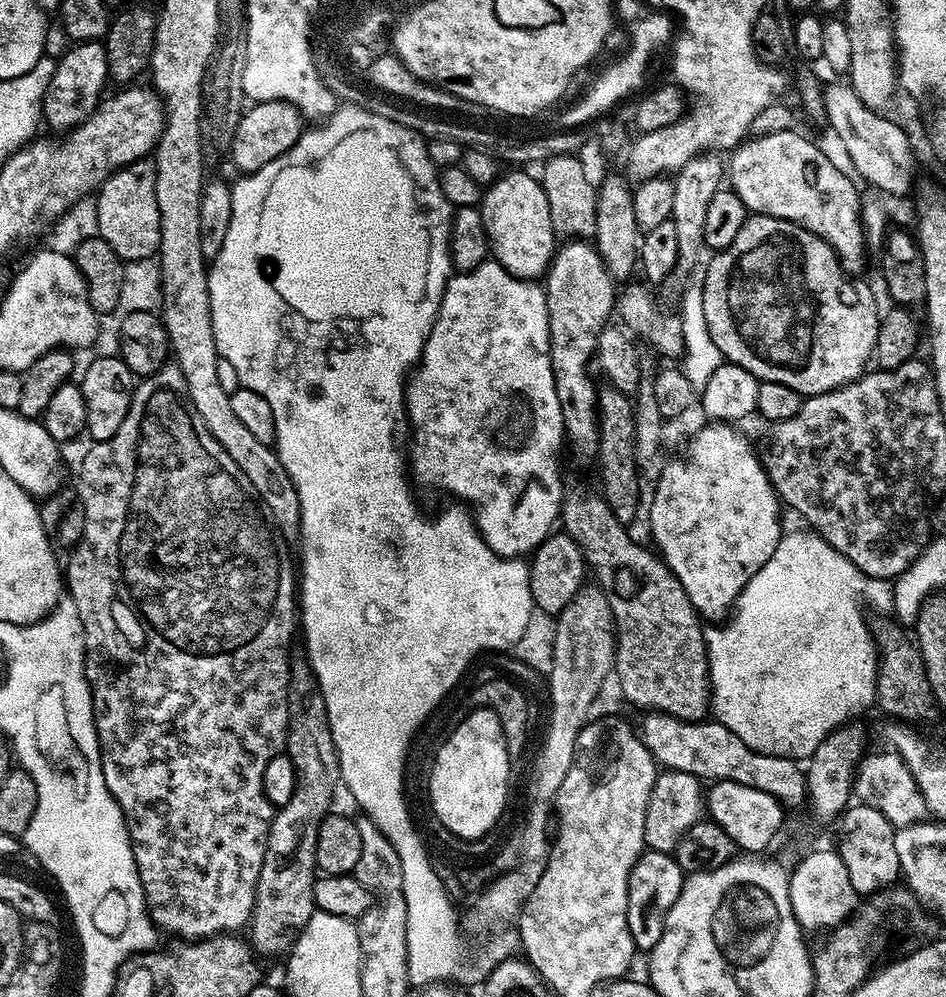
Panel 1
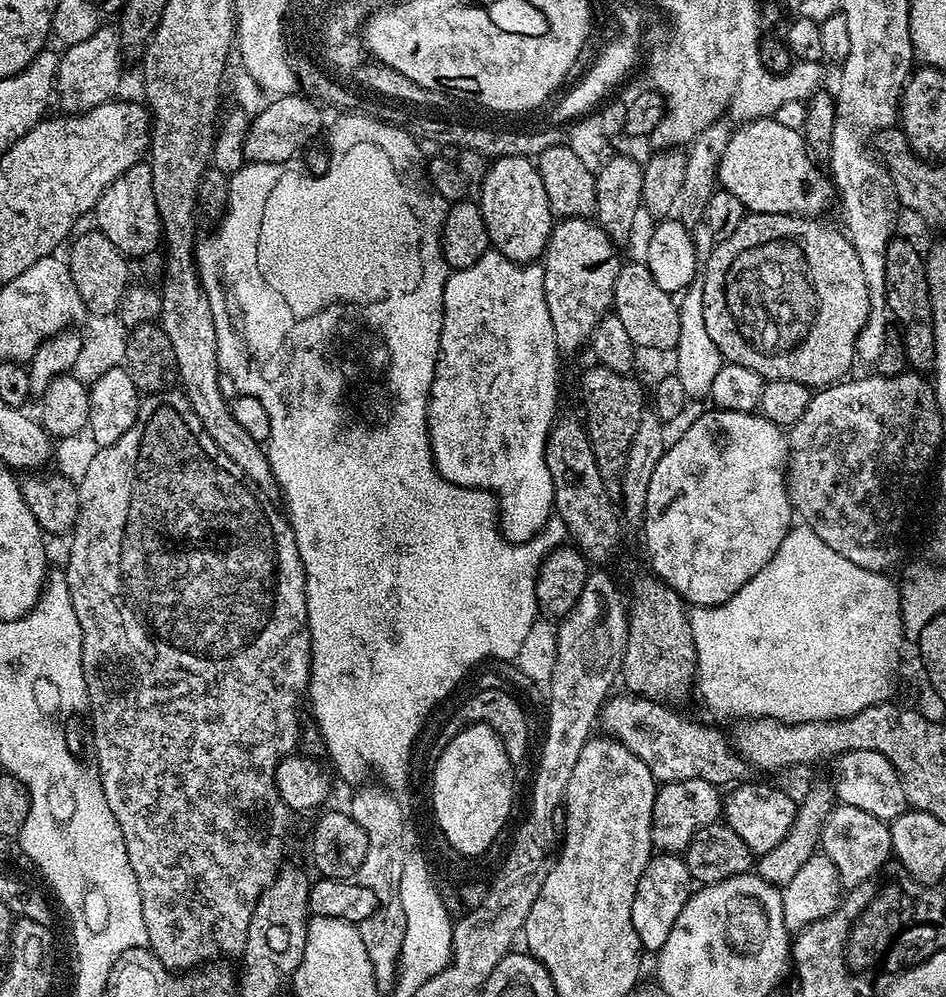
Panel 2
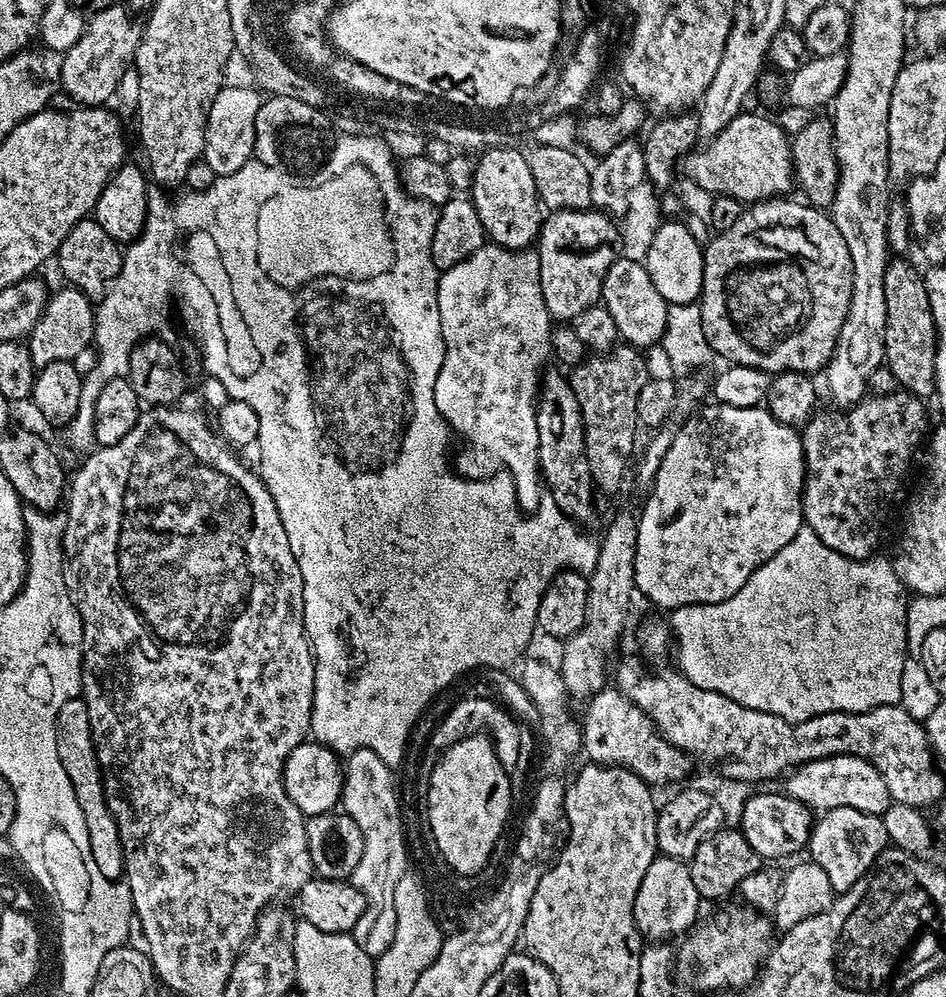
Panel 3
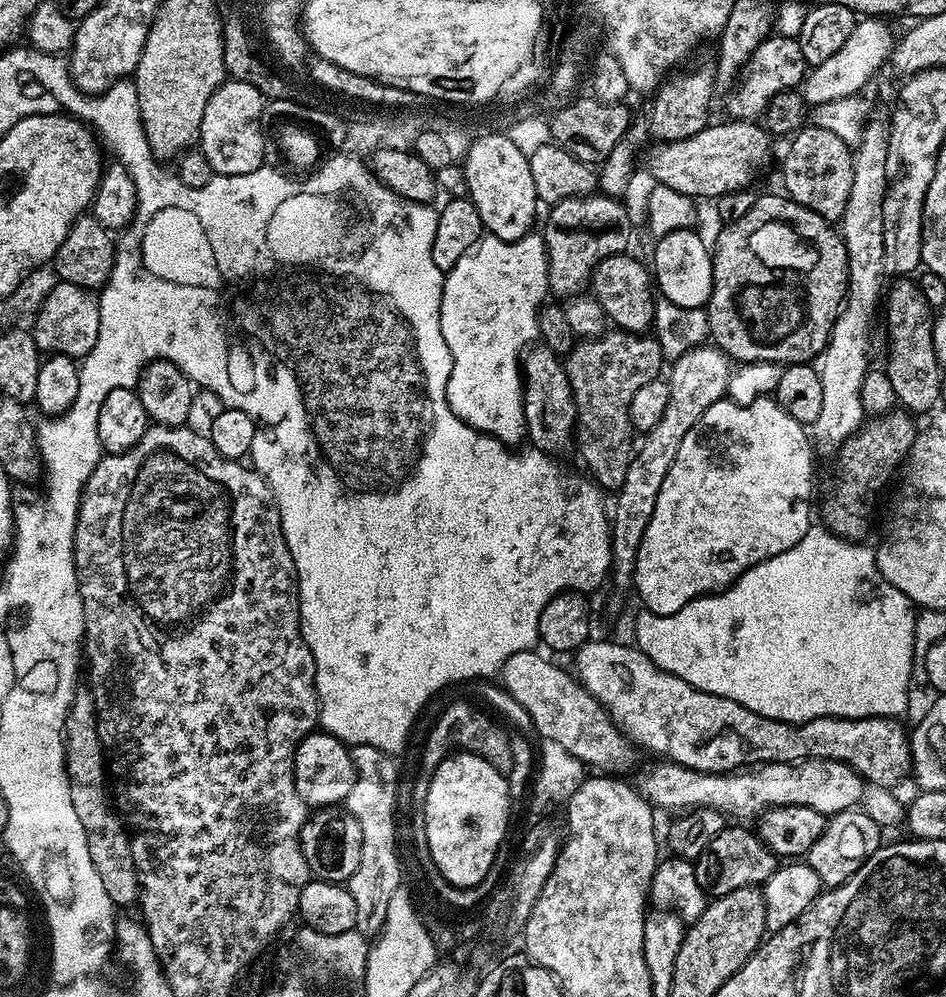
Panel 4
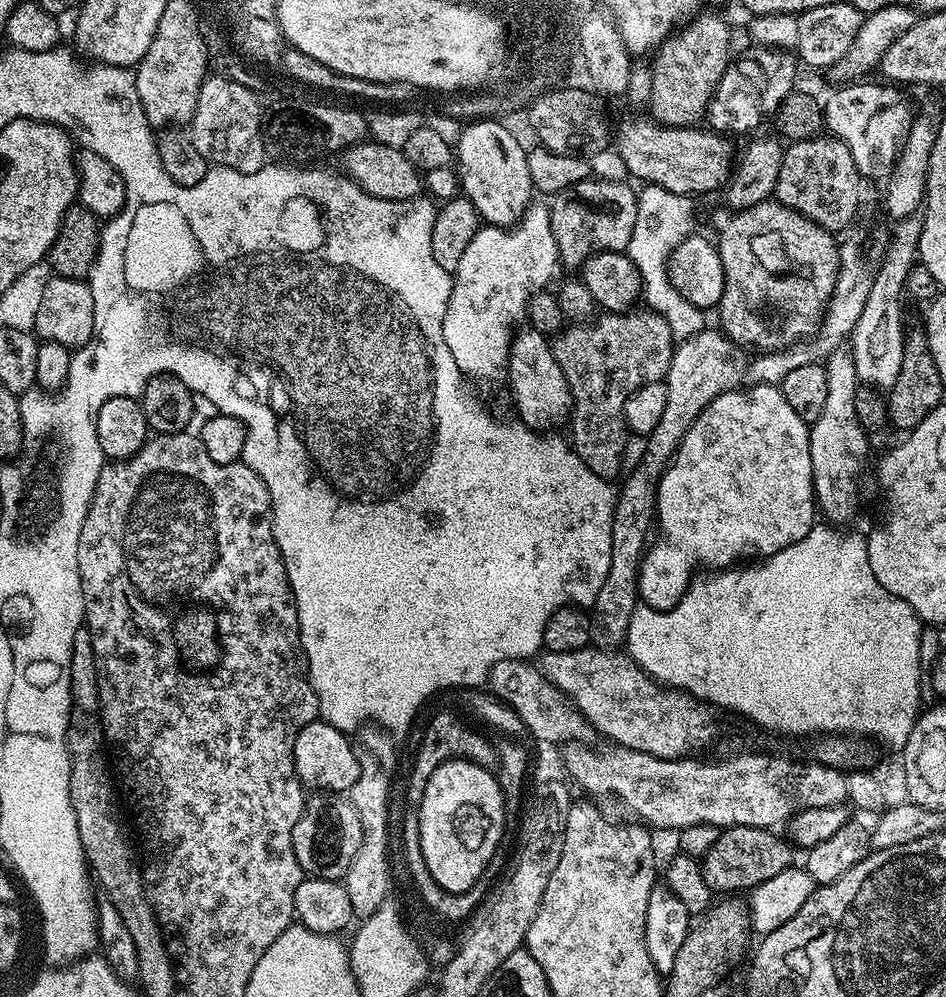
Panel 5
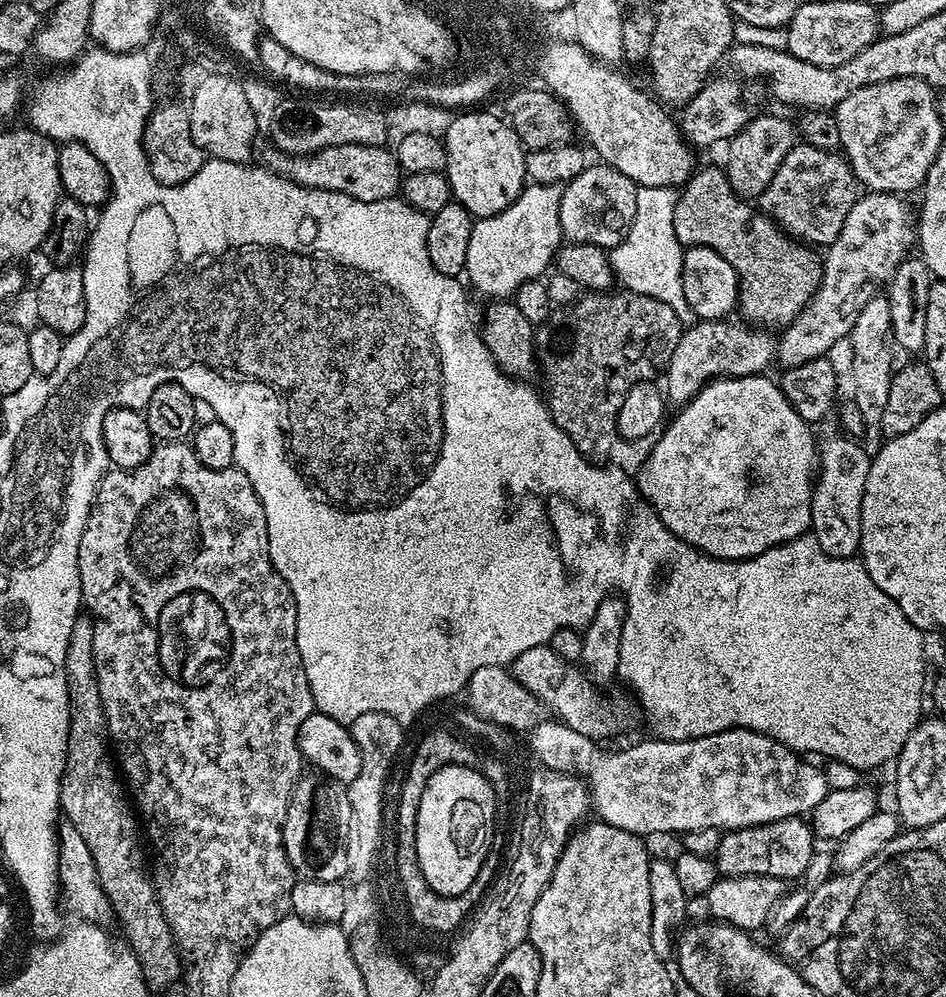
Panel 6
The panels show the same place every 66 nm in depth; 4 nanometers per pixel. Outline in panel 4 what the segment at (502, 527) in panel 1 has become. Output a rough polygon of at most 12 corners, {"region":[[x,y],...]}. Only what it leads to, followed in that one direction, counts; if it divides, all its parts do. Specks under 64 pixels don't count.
{"region":[[543,235],[480,241],[444,277],[459,420],[526,436],[522,353],[549,299]]}

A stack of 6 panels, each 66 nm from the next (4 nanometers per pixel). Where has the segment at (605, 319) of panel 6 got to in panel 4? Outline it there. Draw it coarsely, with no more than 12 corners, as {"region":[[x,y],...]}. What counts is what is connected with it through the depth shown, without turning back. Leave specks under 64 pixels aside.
{"region":[[608,330],[564,360],[574,444],[601,489],[634,455],[630,402],[661,375],[655,335]]}

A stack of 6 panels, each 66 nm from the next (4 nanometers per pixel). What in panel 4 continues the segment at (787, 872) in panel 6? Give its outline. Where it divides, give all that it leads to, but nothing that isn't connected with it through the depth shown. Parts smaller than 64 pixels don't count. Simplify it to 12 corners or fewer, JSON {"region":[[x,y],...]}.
{"region":[[726,826],[696,861],[709,897],[762,886],[778,857],[755,831]]}

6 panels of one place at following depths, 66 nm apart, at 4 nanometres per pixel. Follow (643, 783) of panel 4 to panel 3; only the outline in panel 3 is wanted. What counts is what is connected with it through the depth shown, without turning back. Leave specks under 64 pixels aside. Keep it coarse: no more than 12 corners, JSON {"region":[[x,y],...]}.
{"region":[[857,756],[787,773],[787,796],[820,814],[835,807],[880,816],[882,774]]}

